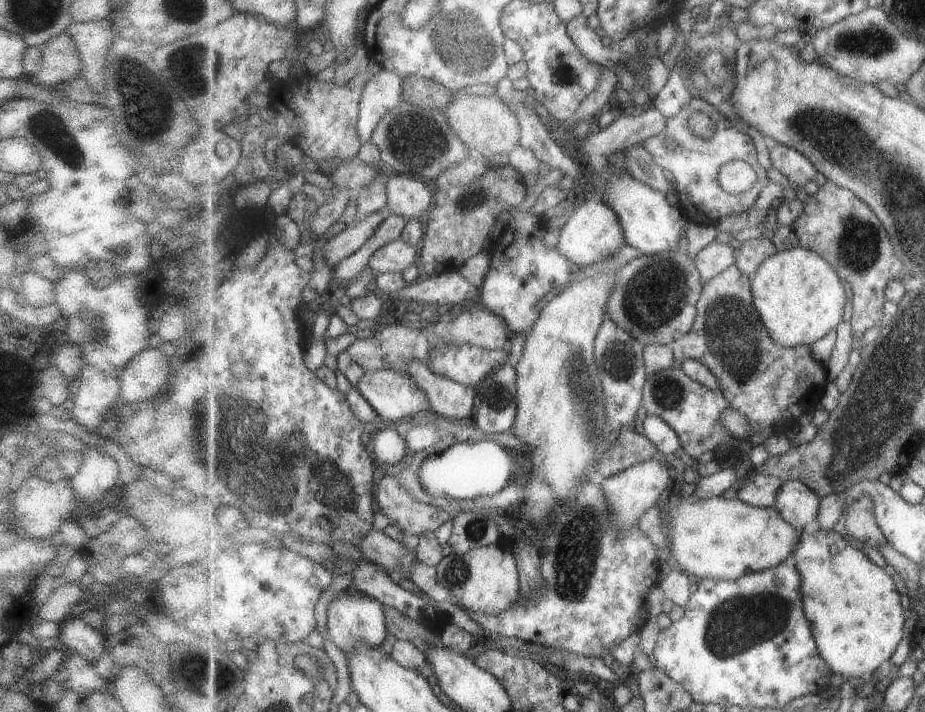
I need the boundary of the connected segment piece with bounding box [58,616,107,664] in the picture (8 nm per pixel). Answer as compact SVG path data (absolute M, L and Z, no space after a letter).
M80 616L67 618L59 624L59 640L71 652L76 652L87 658L91 663L106 650L106 640L103 635L95 632Z

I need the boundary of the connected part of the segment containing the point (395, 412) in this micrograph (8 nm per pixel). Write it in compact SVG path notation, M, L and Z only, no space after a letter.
M389 369L365 370L366 375L359 380L356 388L367 401L378 418L394 423L410 420L415 414L431 409L431 400L412 378L402 371Z

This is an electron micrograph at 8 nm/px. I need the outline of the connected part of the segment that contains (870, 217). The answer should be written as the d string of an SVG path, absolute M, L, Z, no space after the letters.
M827 180L826 183L819 186L819 189L808 196L804 213L789 226L778 226L772 238L773 244L779 251L784 251L793 247L805 247L820 254L836 271L843 281L848 282L853 289L852 306L853 313L850 318L854 338L860 341L863 334L877 326L885 324L887 318L883 315L883 306L885 306L886 288L889 287L891 278L903 279L905 264L897 258L890 233L887 232L885 225L880 218L877 218L875 211L866 202L863 202L854 192L848 188L840 187L833 181Z

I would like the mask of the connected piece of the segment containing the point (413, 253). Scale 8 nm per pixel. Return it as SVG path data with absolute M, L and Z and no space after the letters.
M398 239L377 250L370 259L368 267L376 276L384 273L402 273L412 264L417 265L418 257L418 247Z

